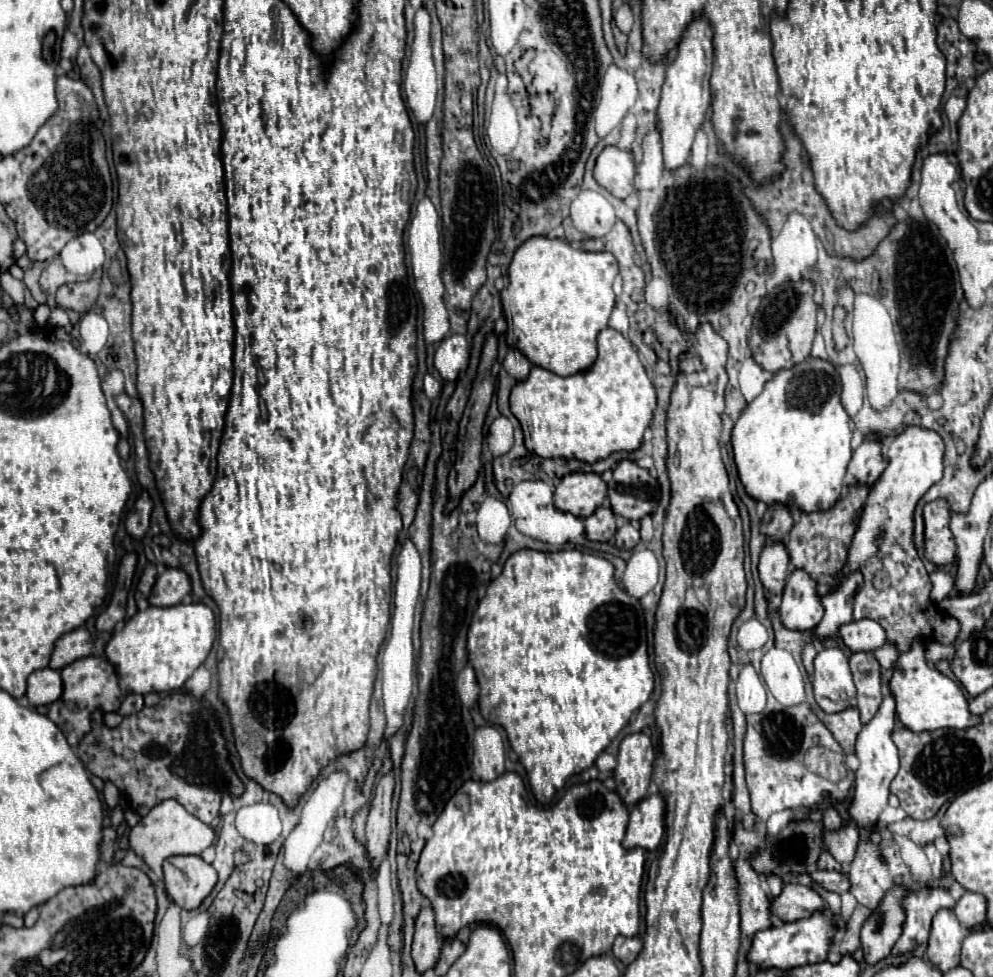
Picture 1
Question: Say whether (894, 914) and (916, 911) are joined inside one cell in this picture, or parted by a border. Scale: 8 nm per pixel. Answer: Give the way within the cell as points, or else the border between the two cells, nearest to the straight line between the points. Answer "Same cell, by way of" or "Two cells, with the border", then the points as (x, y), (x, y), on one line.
Two cells, with the border (897, 942), (901, 933), (903, 933), (903, 923), (905, 923), (906, 919), (903, 901), (906, 901), (906, 898), (911, 895), (913, 889)

